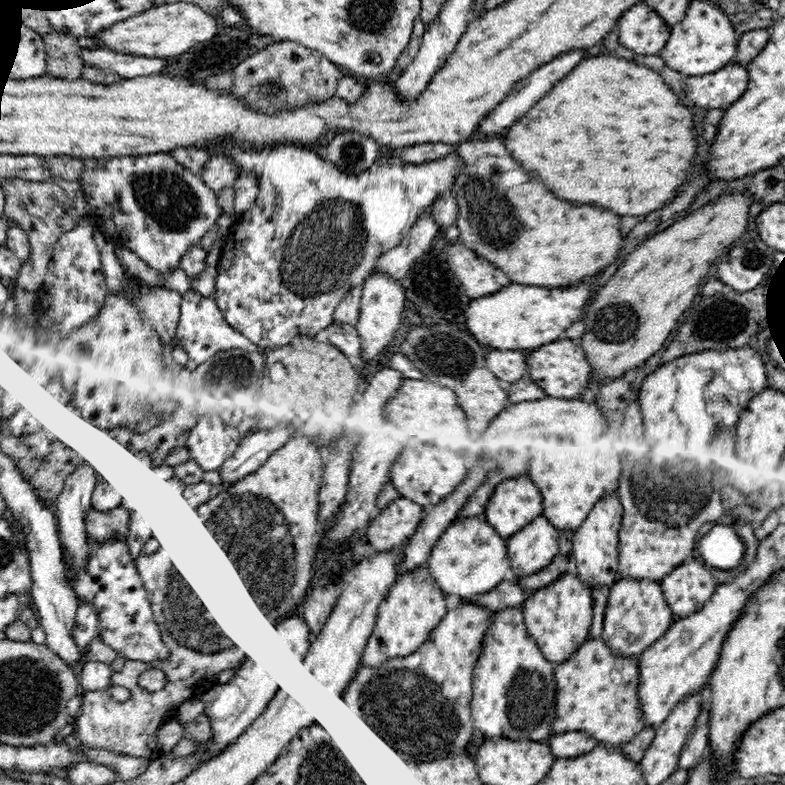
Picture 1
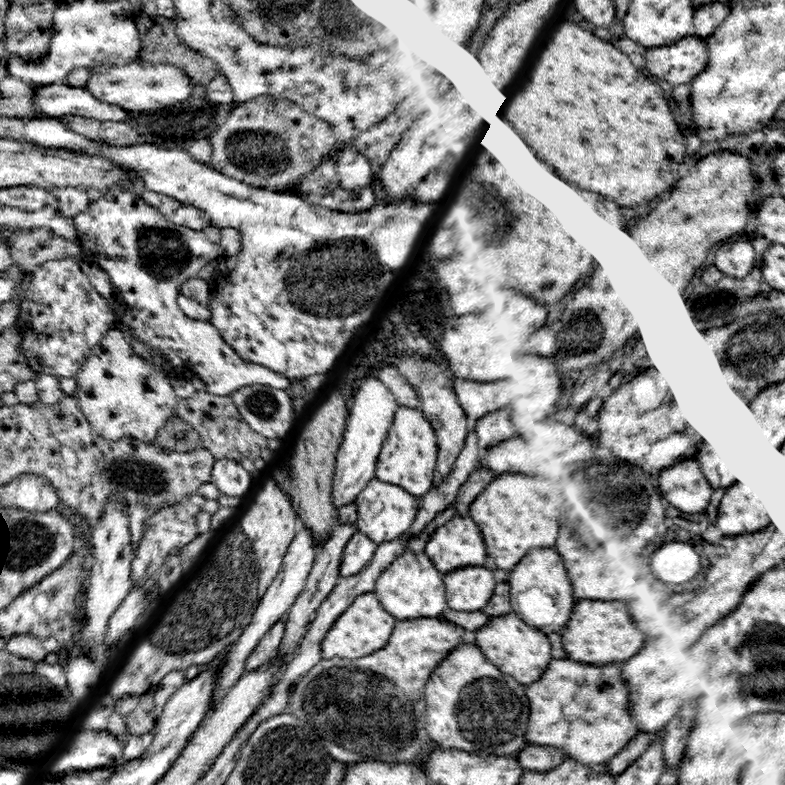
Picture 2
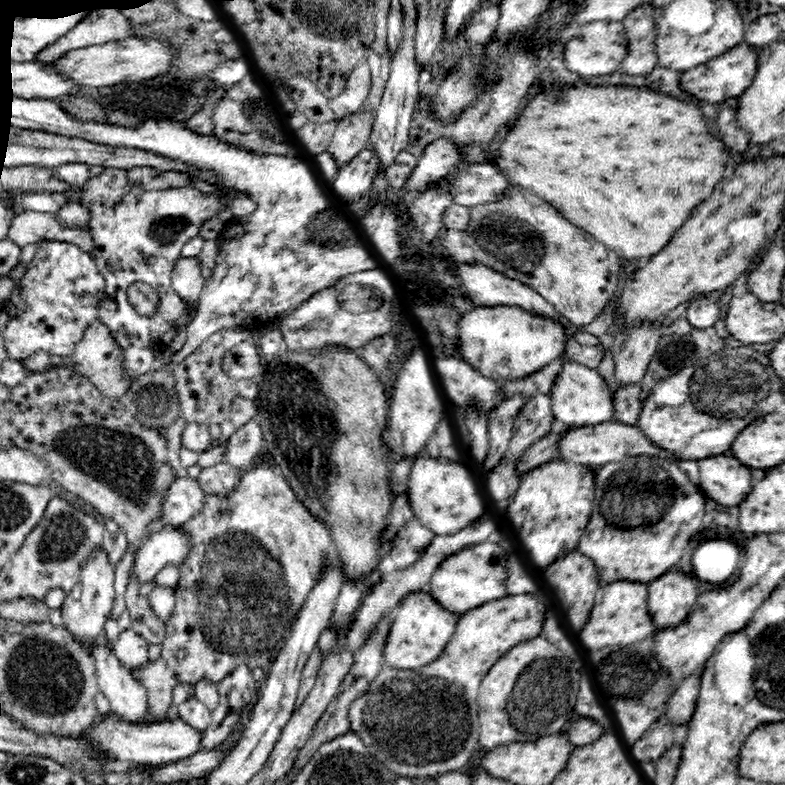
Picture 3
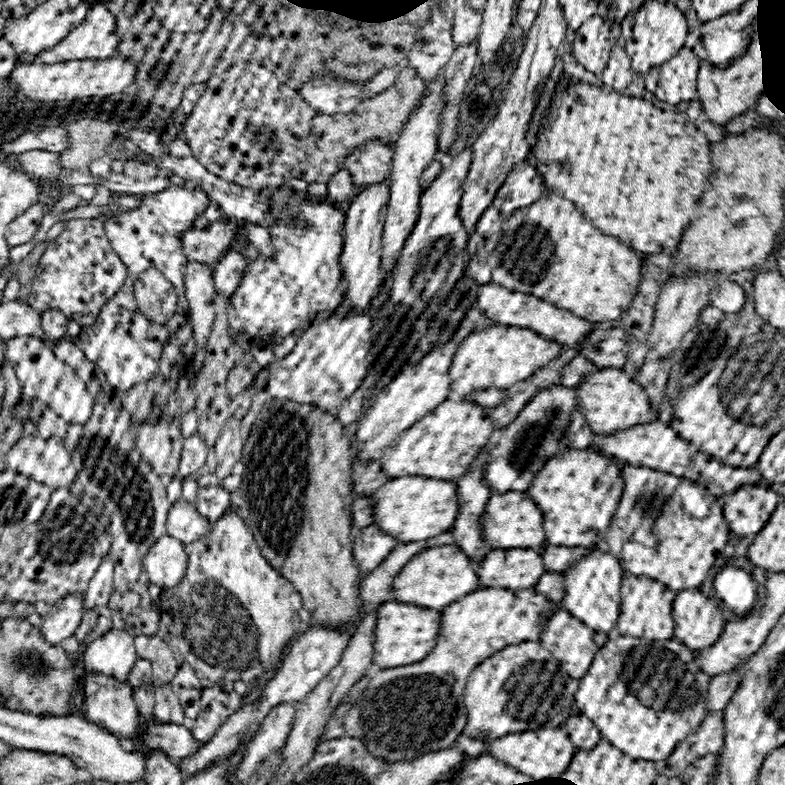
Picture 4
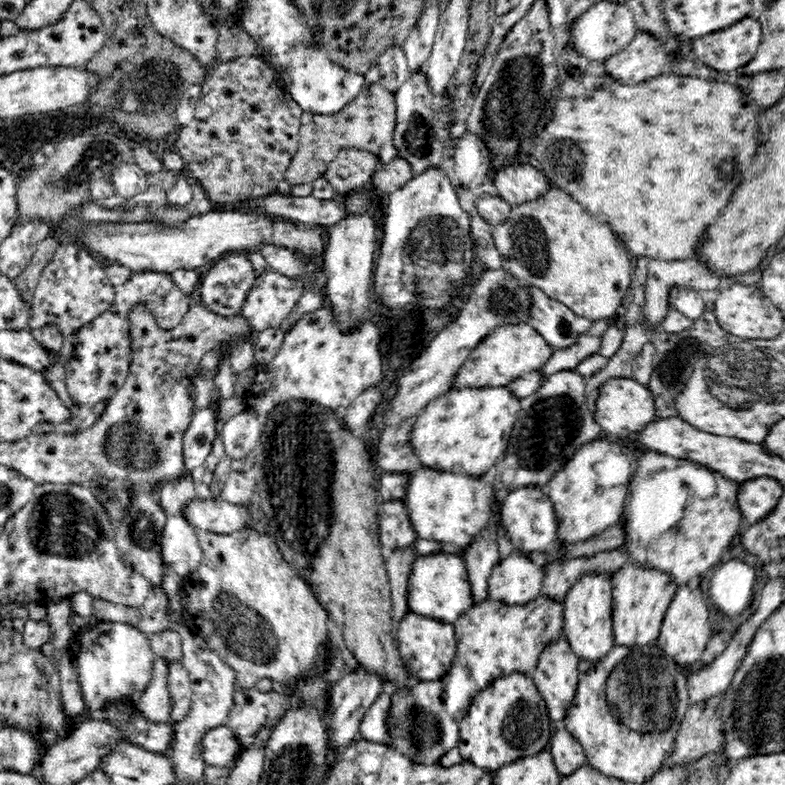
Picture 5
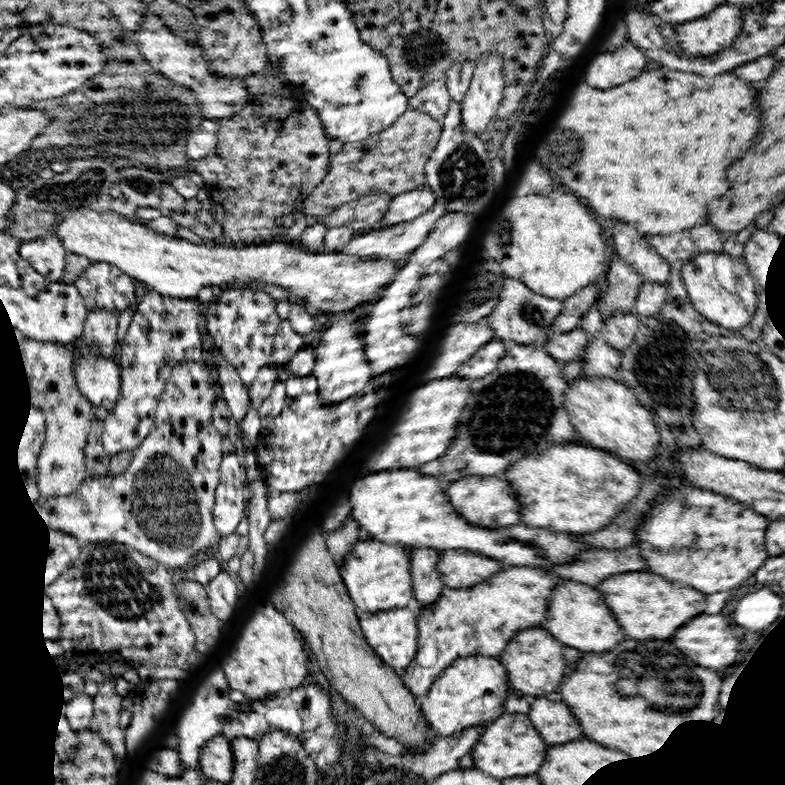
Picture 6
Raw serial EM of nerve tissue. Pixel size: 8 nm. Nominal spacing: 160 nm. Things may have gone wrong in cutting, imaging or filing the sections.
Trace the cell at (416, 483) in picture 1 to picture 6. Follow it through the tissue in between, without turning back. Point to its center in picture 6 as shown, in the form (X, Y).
(398, 507)

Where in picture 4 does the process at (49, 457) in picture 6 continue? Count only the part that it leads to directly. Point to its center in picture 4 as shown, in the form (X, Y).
(40, 373)

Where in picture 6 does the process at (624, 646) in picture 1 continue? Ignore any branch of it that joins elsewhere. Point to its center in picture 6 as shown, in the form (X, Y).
(652, 607)

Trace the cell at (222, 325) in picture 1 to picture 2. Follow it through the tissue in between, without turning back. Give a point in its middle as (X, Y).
(145, 256)

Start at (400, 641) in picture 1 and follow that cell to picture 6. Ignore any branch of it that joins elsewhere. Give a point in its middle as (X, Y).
(394, 635)

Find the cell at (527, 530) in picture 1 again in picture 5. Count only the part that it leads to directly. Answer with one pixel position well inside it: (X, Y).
(515, 580)

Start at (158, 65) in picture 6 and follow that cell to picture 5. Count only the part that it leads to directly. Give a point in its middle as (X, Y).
(175, 10)

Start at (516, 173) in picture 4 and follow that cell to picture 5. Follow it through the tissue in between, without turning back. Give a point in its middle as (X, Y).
(518, 182)

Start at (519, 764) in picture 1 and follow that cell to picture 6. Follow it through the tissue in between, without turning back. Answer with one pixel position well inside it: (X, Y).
(511, 747)

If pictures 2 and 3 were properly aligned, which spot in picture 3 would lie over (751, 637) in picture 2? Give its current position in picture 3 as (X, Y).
(766, 634)

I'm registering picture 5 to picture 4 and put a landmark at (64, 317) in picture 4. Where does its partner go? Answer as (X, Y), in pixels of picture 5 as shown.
(50, 347)

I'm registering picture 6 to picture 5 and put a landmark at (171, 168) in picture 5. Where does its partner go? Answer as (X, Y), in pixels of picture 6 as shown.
(190, 191)

